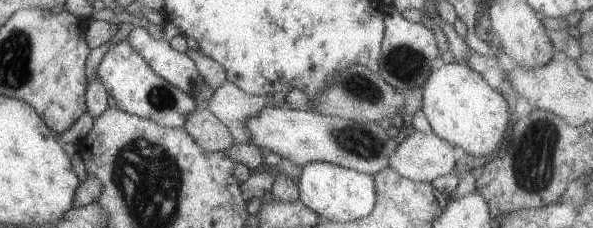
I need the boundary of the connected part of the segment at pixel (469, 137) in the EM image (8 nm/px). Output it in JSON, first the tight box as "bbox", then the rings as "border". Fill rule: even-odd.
{"bbox":[422,62,511,156],"border":[[[454,62],[444,64],[430,72],[423,86],[422,107],[433,133],[461,146],[472,156],[487,156],[500,152],[505,145],[505,132],[511,118],[507,99],[498,89],[493,89],[476,70]]]}

